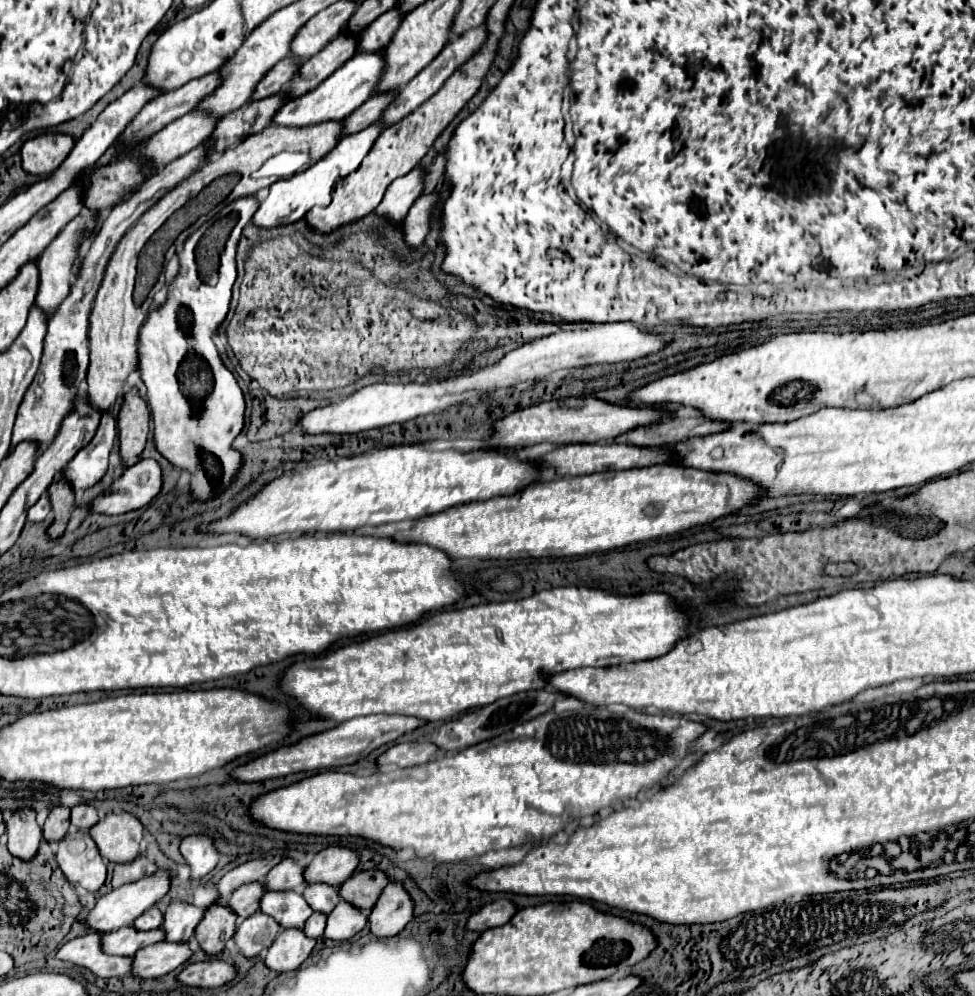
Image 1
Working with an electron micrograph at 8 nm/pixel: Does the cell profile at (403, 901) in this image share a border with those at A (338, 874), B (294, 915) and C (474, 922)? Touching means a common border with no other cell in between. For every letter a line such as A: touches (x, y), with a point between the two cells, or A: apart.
A: apart
B: apart
C: apart

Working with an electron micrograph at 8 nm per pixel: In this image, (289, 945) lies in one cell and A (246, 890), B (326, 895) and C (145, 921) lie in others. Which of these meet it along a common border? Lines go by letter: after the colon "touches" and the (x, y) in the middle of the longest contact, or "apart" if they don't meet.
A: apart
B: apart
C: apart

